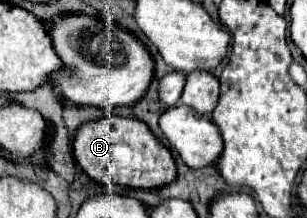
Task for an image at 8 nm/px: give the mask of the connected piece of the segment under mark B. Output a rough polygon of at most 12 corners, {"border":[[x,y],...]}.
{"border":[[136,118],[78,126],[72,154],[96,182],[162,188],[176,164]]}

